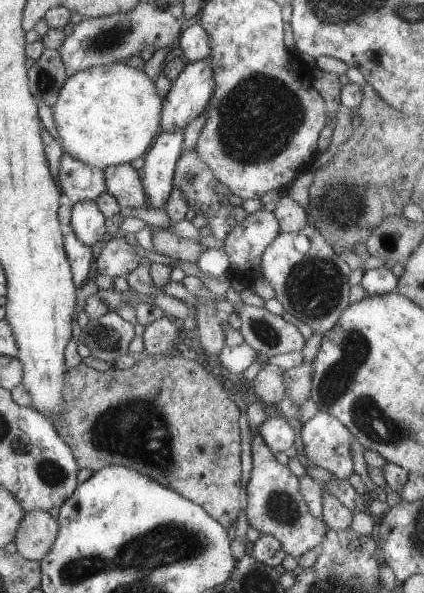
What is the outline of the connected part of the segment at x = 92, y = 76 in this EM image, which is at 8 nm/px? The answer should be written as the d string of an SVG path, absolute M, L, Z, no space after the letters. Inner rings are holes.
M114 62L94 66L70 76L59 91L56 103L51 107L59 130L60 144L64 153L87 163L89 166L105 170L108 166L130 164L133 159L143 157L160 134L163 100L158 89L145 70L132 68L127 64Z

